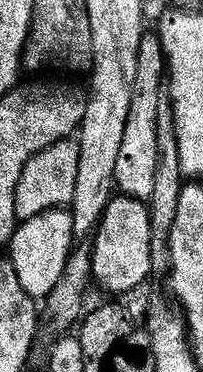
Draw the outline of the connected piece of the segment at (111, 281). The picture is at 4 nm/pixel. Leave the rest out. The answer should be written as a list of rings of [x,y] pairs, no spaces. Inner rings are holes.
[[[114,195],[97,225],[93,250],[93,280],[109,292],[129,292],[155,272],[153,266],[153,227],[149,209],[134,196]]]

